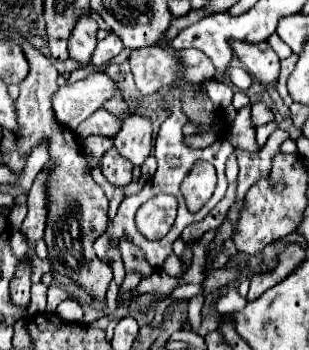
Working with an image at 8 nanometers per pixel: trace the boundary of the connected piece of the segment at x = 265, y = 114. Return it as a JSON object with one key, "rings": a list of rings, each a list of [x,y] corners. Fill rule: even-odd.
{"rings":[[[253,104],[251,106],[251,122],[253,126],[261,126],[273,120],[273,112],[265,104]]]}

